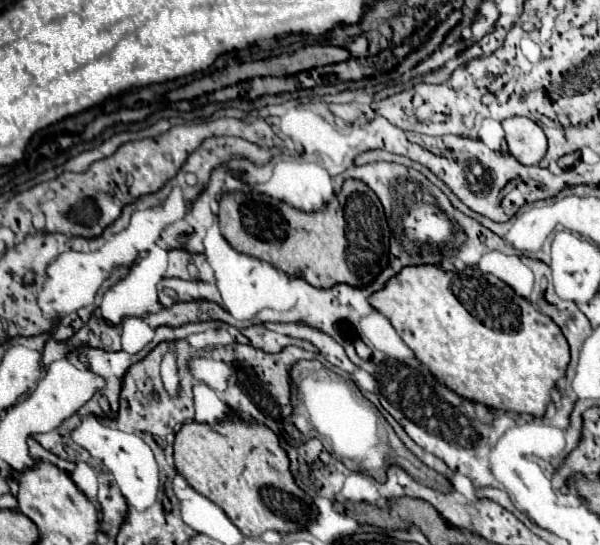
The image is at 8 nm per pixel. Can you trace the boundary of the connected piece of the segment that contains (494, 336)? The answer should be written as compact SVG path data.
M407 266L381 292L371 296L371 304L389 318L401 340L447 388L471 402L541 418L551 404L551 392L557 388L557 380L565 376L569 344L559 326L529 300L517 296L505 282L483 274L479 268L447 272L437 266Z

